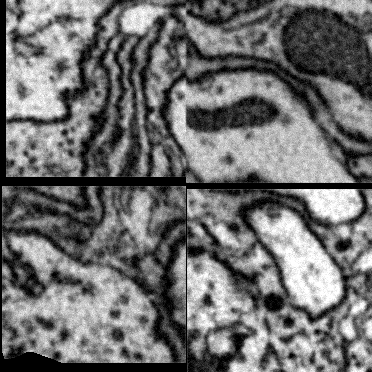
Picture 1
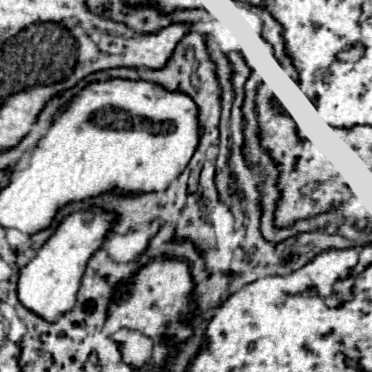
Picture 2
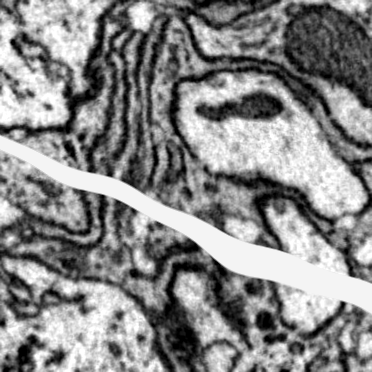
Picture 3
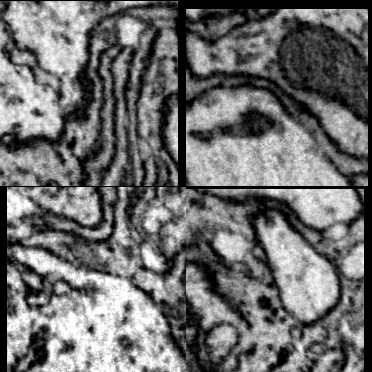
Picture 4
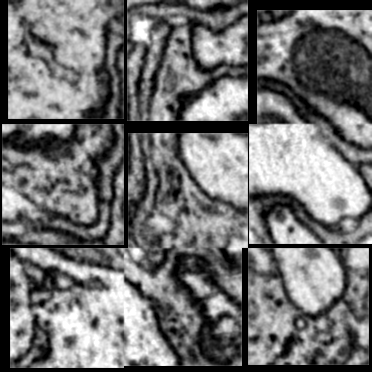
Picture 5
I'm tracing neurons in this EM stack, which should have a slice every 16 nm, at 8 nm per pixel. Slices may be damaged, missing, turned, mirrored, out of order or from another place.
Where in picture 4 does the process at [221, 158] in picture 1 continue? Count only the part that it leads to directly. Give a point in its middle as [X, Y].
[240, 145]

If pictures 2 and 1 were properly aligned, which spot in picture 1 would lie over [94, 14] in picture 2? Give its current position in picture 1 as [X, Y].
[267, 4]

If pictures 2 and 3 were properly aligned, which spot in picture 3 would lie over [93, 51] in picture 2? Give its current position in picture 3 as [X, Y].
[271, 40]

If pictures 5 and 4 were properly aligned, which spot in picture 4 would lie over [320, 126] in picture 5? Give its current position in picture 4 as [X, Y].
[315, 138]

